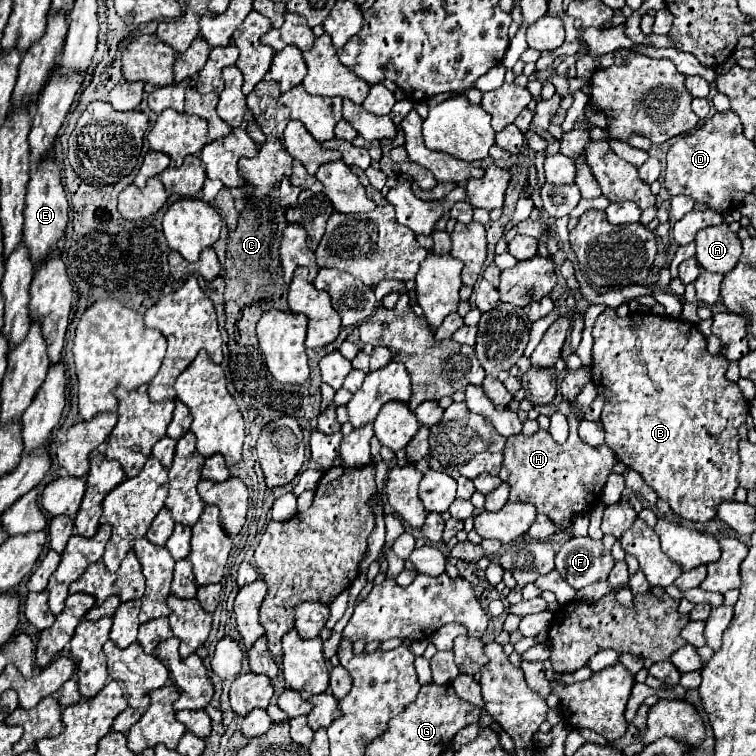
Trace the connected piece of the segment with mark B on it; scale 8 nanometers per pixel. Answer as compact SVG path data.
M607 308L595 322L593 340L595 340L595 344L593 344L593 374L591 374L591 378L593 378L597 392L605 396L605 406L603 406L603 414L601 414L601 424L605 428L605 444L615 452L617 460L621 460L627 468L639 472L643 476L643 480L649 482L649 486L655 490L655 494L661 500L669 502L671 510L677 516L691 520L691 522L711 520L715 516L721 500L735 498L735 488L739 486L739 480L737 480L737 472L739 472L737 428L745 422L747 412L749 412L749 404L743 398L739 386L725 378L727 360L723 360L723 356L713 356L707 352L707 342L695 324L689 324L689 322L685 324L681 320L663 318L663 316L655 316L655 314L629 314L627 318L619 318L619 316L615 316L613 308Z

